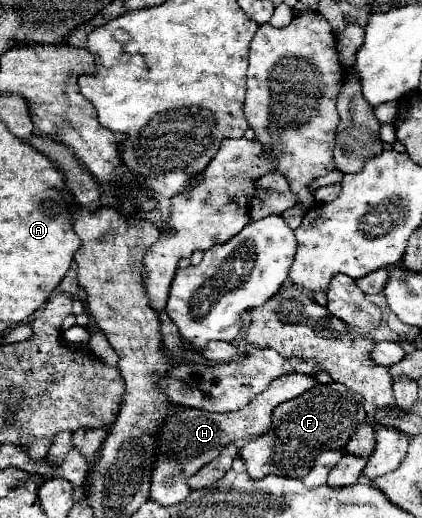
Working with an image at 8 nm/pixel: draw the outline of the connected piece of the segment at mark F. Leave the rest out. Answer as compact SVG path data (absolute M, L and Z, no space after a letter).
M334 381L326 385L314 385L300 397L280 403L272 415L272 429L258 439L248 441L238 455L244 459L252 479L262 479L266 475L304 477L322 451L342 449L364 421L366 411L364 397L360 393Z

